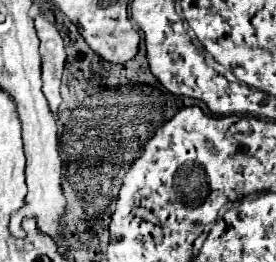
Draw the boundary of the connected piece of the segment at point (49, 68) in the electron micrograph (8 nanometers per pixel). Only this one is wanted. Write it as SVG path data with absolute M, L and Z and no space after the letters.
M42 16L36 18L36 32L40 38L40 56L42 56L42 82L44 82L42 92L48 100L52 114L58 118L58 106L62 102L58 88L60 88L60 76L66 62L62 36L56 30L56 26L44 20Z

